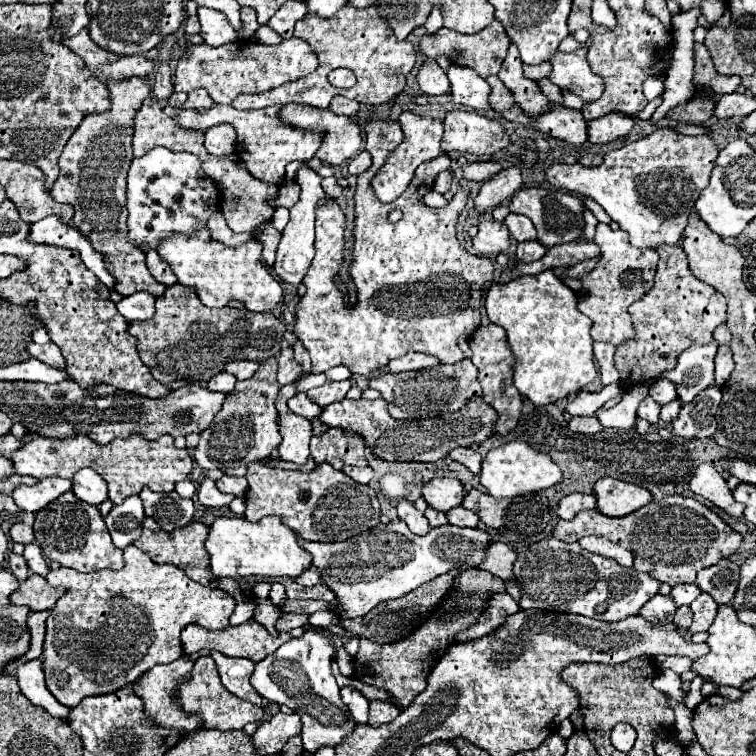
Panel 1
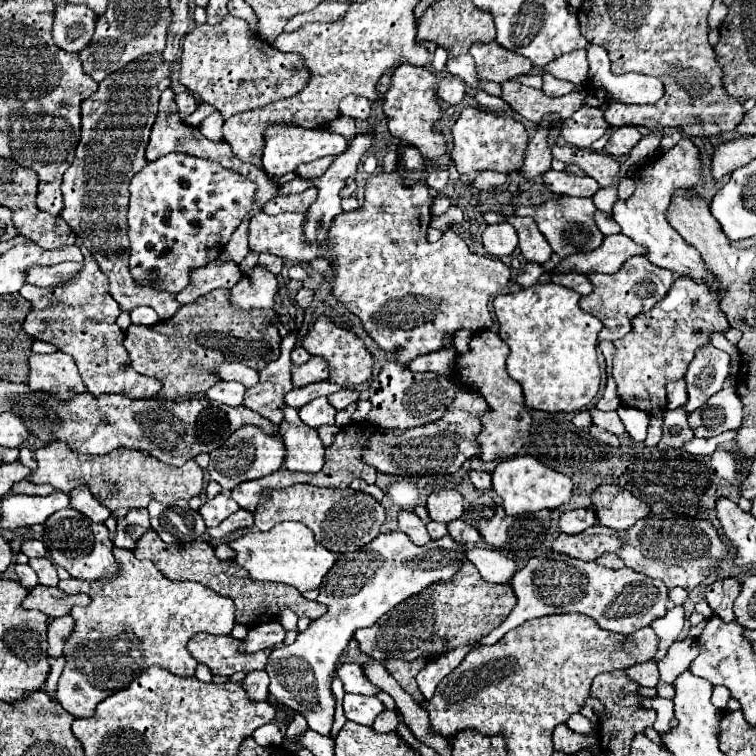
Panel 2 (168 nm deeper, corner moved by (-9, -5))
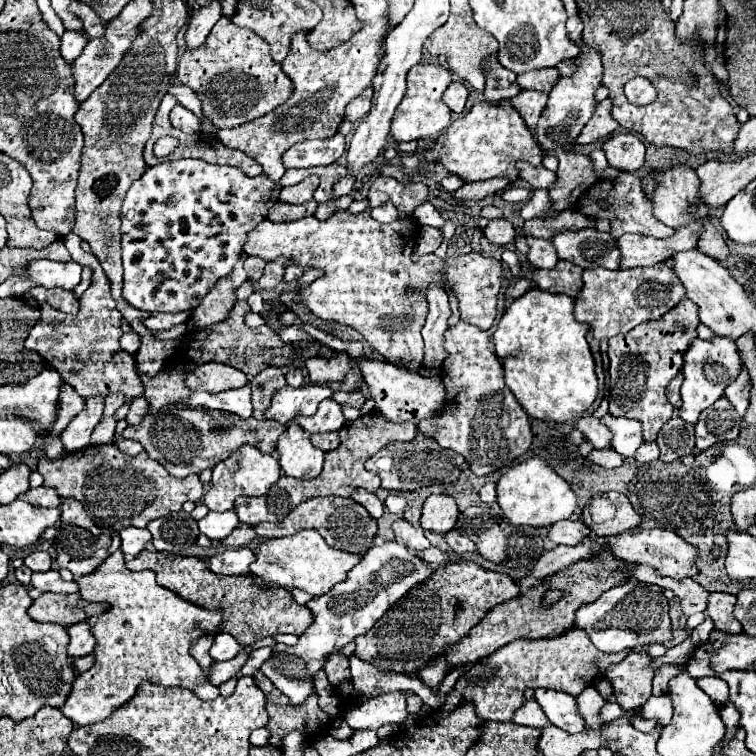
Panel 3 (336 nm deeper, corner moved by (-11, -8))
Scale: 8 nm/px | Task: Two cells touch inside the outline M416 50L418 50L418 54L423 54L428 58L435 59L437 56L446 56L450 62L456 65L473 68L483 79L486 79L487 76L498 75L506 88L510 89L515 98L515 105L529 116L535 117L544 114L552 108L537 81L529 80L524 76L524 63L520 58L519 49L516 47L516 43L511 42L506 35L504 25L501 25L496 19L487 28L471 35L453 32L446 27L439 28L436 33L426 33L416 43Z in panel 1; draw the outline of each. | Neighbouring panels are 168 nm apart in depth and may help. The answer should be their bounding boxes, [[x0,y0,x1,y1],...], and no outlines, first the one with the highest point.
[[416,19,511,79],[497,42,552,117]]

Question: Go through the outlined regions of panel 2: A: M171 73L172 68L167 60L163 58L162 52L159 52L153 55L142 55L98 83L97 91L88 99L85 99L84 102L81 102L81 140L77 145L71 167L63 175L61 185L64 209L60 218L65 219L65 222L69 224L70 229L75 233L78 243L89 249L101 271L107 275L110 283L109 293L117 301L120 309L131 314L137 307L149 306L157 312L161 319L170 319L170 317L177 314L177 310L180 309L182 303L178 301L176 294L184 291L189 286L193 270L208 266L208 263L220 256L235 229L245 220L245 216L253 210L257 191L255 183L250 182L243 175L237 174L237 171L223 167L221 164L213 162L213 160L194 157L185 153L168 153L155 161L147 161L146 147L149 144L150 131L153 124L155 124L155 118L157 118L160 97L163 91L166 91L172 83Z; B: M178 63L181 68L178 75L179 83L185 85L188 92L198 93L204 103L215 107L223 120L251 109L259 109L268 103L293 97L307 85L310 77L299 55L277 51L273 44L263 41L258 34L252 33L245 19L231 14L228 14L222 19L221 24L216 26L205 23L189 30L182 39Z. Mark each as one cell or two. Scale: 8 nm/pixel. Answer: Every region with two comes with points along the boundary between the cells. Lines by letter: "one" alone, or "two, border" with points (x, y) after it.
A: two, border (147, 161), (128, 184), (128, 271), (138, 285), (147, 285), (175, 294)
B: one

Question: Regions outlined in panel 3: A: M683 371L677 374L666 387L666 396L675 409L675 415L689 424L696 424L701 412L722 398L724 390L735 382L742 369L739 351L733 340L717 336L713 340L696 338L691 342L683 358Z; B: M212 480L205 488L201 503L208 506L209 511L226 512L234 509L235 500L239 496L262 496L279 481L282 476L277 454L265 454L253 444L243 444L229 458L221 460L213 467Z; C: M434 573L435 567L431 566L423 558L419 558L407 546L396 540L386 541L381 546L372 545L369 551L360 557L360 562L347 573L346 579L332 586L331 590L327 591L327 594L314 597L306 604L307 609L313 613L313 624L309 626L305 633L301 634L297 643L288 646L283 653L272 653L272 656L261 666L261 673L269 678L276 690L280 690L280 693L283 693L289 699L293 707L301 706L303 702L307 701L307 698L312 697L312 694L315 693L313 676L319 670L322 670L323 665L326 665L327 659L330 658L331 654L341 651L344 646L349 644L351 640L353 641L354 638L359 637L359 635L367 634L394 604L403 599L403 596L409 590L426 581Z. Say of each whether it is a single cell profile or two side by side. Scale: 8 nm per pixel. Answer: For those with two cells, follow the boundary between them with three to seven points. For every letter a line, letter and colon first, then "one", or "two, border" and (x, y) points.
A: two, border (682, 372), (683, 380), (679, 390), (682, 403), (675, 410)
B: one
C: one

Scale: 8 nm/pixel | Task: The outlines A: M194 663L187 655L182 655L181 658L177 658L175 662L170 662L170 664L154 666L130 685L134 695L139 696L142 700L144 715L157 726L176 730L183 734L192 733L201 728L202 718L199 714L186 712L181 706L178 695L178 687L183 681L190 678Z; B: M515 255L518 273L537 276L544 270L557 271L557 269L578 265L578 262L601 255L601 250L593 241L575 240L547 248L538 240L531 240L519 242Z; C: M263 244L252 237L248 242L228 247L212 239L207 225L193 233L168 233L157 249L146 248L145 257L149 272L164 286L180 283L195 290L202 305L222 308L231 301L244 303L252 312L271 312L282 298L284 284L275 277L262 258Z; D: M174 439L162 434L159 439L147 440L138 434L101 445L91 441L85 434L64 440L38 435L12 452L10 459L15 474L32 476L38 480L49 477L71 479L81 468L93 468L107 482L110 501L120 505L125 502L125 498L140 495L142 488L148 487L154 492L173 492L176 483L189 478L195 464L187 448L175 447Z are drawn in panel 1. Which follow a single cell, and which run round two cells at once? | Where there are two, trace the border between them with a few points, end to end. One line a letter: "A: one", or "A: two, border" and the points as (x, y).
A: one
B: two, border (547, 248), (538, 259), (533, 261), (517, 261)
C: two, border (155, 250), (174, 274), (177, 282)
D: one

